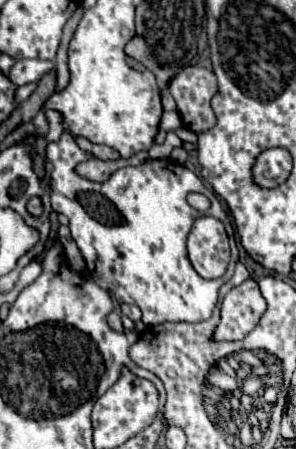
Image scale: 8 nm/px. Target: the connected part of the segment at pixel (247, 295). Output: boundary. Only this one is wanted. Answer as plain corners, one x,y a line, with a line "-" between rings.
254,279
244,281
234,287
222,303
222,319
214,331
218,341
238,341
244,339
266,311
266,301

